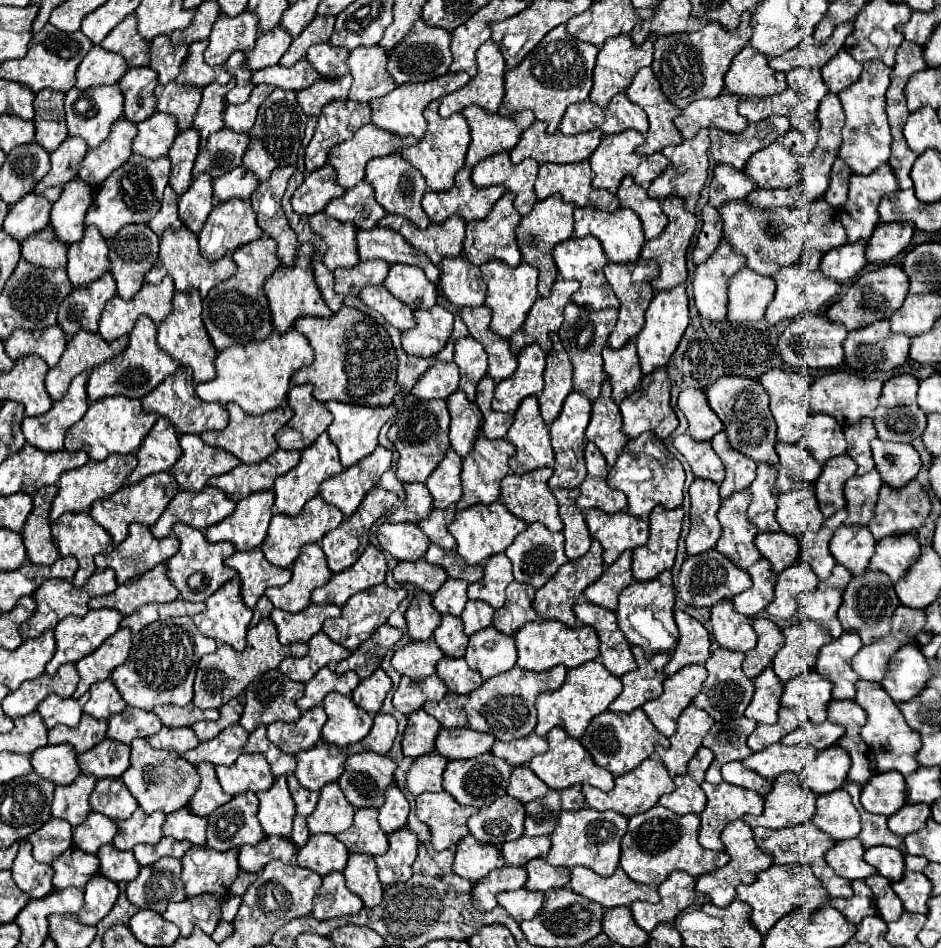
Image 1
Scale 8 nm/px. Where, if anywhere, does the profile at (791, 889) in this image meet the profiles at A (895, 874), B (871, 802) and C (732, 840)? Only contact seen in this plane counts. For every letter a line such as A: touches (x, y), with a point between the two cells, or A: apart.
A: apart
B: apart
C: touches (751, 883)

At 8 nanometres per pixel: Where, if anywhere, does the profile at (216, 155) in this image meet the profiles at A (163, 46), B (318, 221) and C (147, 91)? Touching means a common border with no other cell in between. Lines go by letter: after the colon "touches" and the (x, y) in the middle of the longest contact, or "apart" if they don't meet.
A: apart
B: apart
C: apart

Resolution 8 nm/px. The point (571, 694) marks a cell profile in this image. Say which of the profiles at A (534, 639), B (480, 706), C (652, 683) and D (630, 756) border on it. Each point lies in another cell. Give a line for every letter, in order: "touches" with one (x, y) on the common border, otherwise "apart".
A: touches (582, 663)
B: touches (546, 691)
C: touches (618, 695)
D: touches (590, 721)

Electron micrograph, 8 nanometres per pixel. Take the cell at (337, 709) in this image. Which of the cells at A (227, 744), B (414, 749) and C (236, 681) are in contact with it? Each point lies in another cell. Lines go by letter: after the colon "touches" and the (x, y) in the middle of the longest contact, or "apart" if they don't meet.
A: apart
B: apart
C: apart

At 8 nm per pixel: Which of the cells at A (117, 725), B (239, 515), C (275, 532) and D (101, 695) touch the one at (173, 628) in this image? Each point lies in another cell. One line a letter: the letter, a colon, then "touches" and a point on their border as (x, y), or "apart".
A: touches (138, 707)
B: apart
C: apart
D: touches (118, 690)

